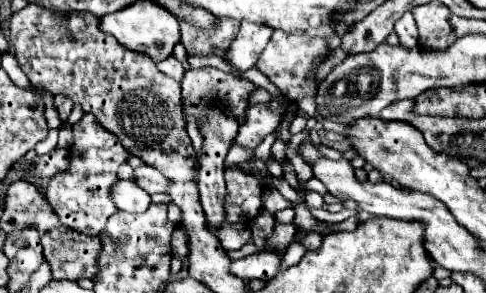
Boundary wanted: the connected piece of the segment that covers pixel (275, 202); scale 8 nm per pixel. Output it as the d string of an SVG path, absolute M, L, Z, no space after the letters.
M274 187L264 188L262 194L262 210L274 215L286 208L296 208L298 204L285 199Z

